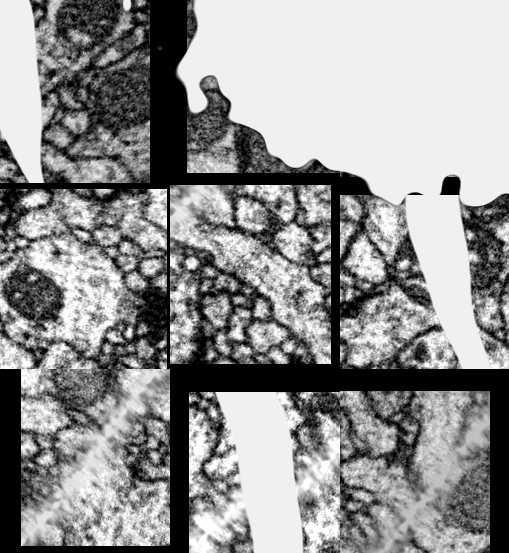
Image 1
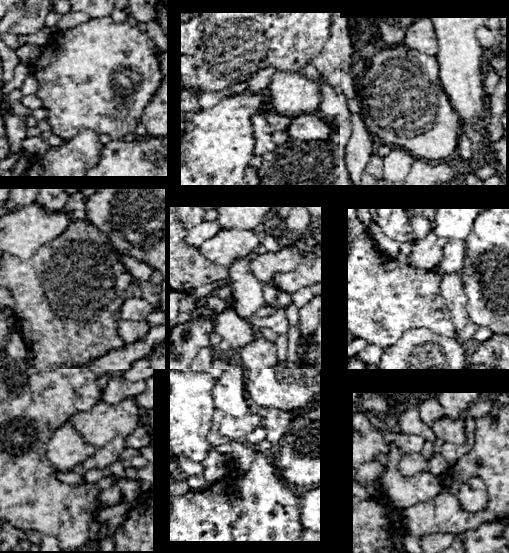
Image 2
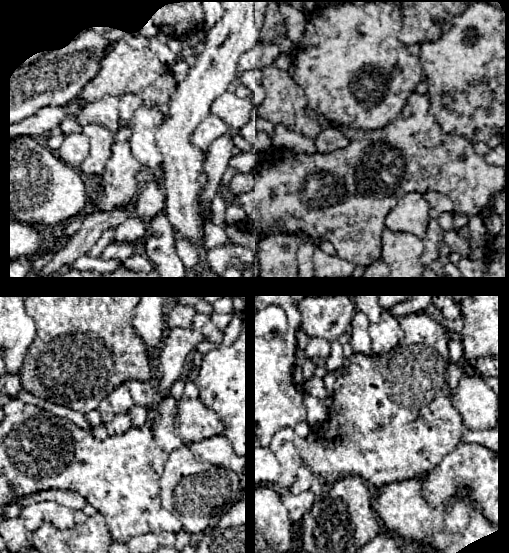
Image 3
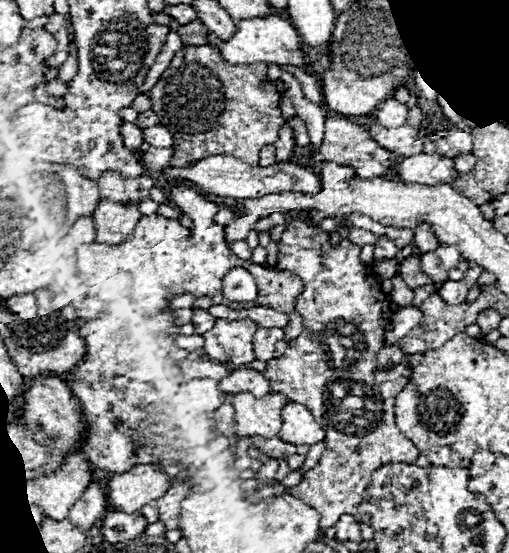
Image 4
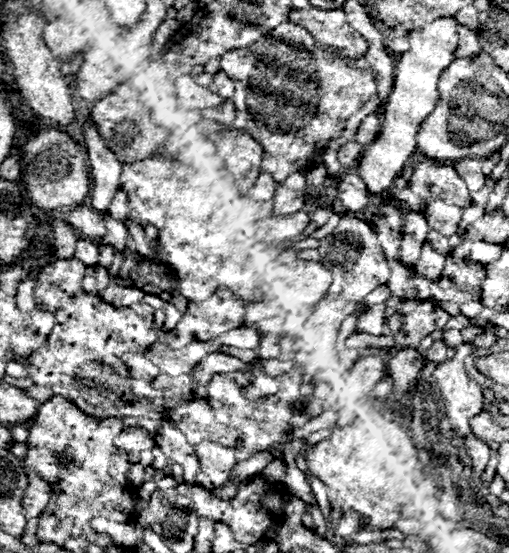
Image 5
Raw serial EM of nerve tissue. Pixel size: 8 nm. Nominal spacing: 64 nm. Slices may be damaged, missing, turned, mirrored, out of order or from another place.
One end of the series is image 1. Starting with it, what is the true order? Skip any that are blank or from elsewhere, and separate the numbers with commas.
1, 4, 3, 2, 5

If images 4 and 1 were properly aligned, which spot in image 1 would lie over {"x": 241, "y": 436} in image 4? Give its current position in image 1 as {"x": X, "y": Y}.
{"x": 158, "y": 414}

